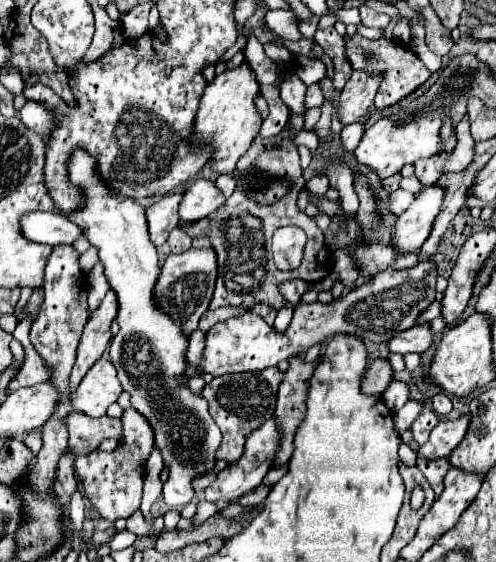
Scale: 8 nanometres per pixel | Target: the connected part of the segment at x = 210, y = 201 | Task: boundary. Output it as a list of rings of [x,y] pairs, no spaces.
[[[196,180],[184,194],[180,202],[180,222],[192,224],[200,218],[212,214],[220,204],[224,204],[224,196],[210,180]]]

